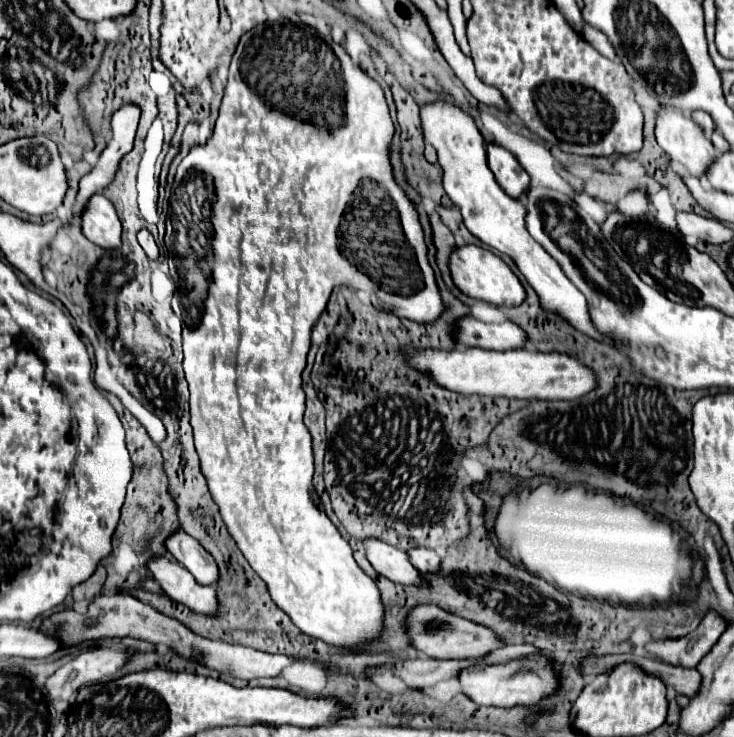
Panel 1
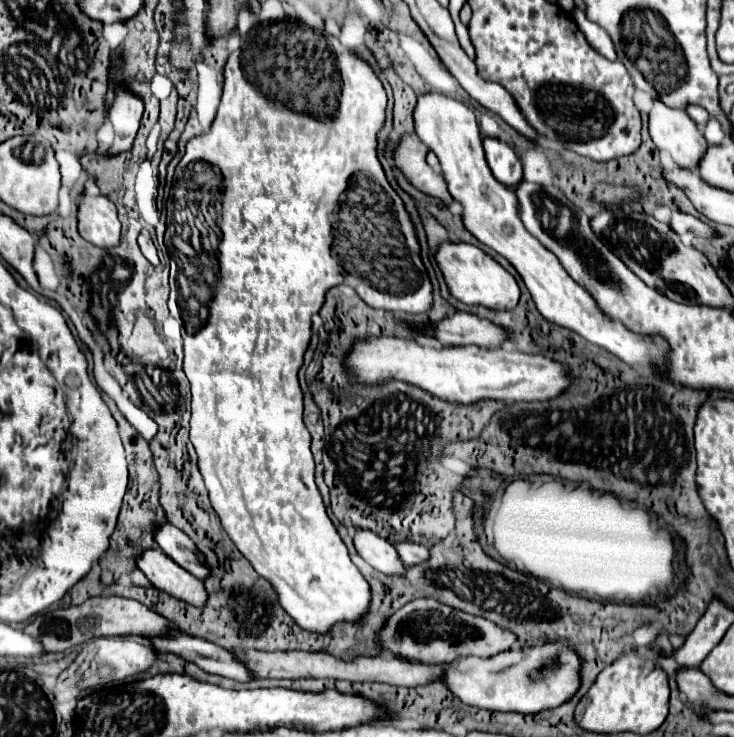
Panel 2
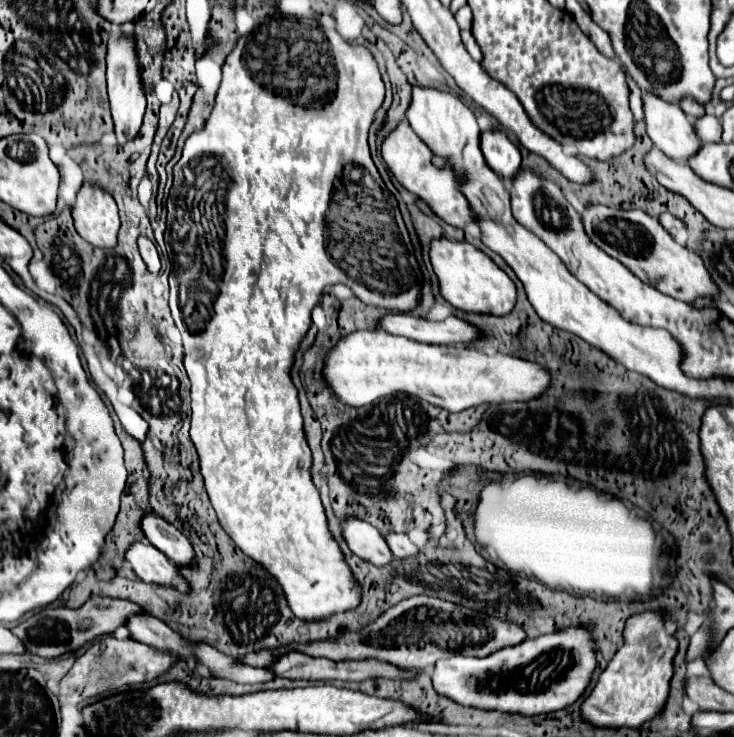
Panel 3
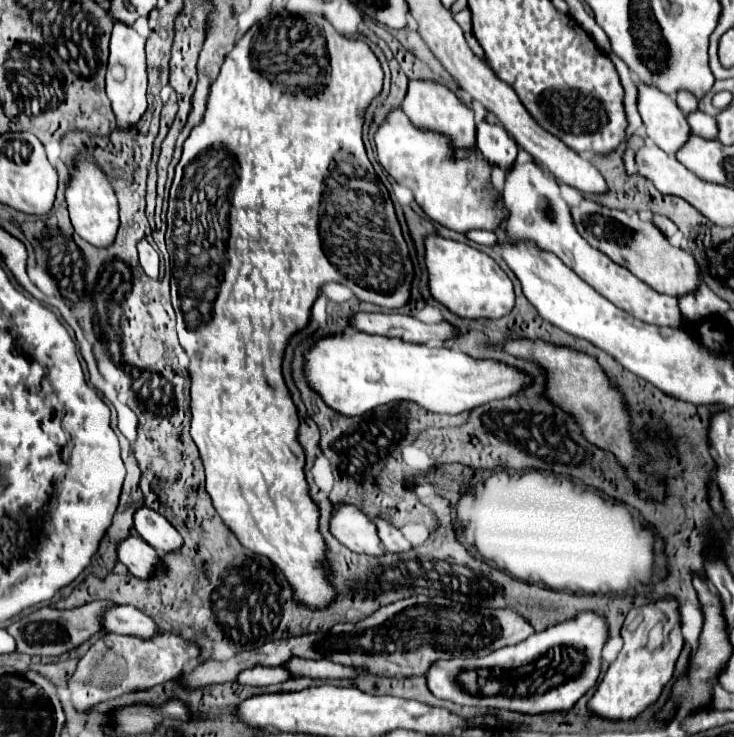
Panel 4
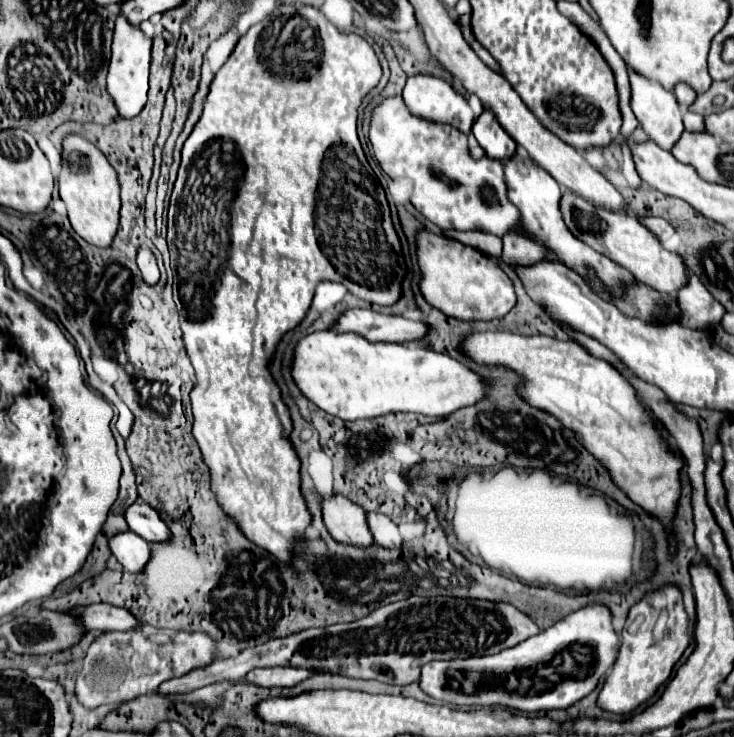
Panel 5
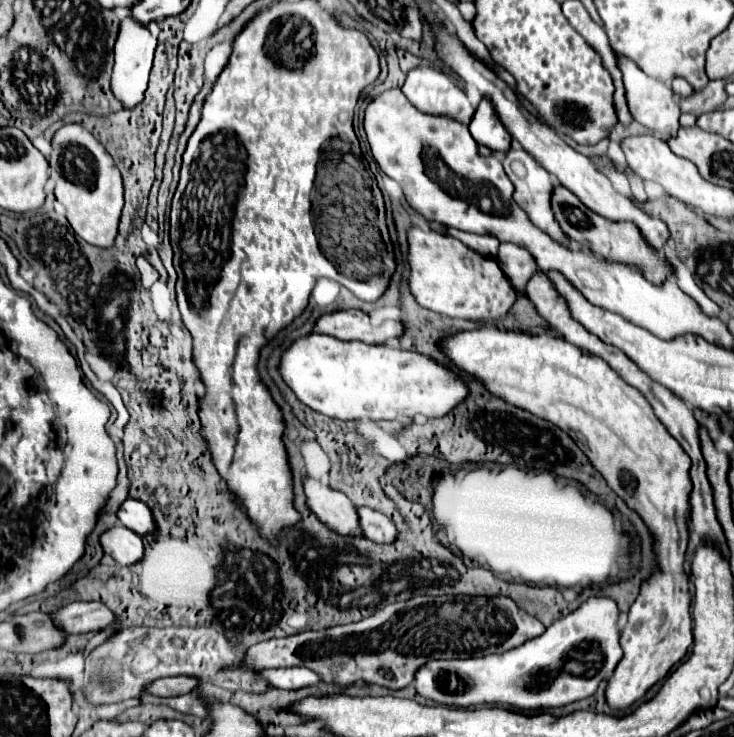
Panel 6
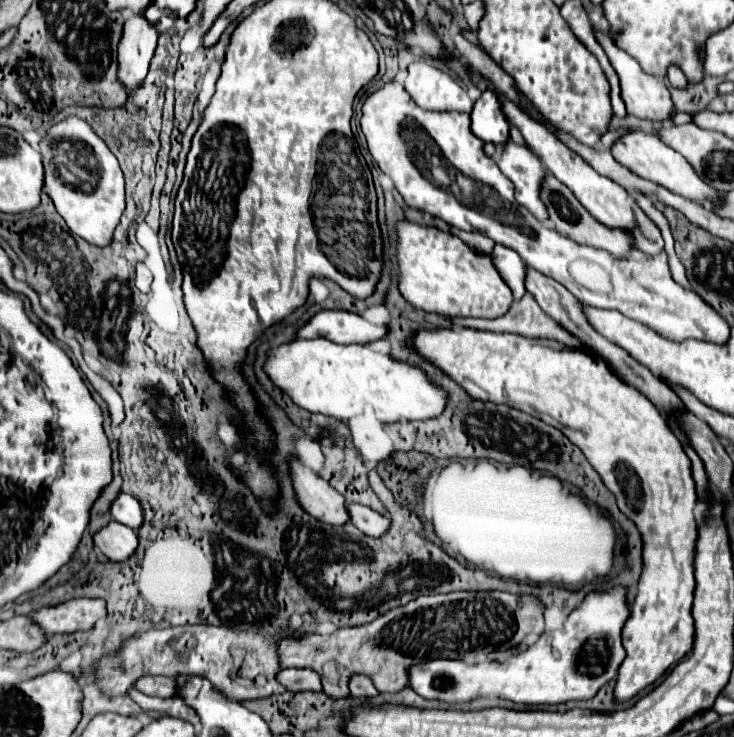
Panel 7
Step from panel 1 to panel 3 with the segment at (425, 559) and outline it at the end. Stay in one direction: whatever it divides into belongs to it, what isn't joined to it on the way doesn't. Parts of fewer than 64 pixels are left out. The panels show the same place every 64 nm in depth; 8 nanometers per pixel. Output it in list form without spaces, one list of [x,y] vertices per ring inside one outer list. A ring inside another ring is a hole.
[[[386,534],[386,544],[392,550],[392,554],[396,558],[404,558],[404,556],[412,556],[418,552],[418,548],[408,540],[406,534]]]

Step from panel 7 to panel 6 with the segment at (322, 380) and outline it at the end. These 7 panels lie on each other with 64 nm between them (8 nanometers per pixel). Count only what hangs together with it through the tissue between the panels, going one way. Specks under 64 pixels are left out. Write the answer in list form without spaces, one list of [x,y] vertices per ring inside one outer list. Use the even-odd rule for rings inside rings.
[[[324,334],[294,340],[282,352],[278,372],[304,406],[340,420],[366,416],[372,420],[412,420],[416,414],[440,418],[468,394],[454,368],[442,366],[428,356],[364,342],[342,342]]]

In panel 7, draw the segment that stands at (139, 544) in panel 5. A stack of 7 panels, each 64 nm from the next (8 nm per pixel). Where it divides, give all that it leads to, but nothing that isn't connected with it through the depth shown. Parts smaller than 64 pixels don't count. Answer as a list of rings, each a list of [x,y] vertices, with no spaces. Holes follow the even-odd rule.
[[[112,520],[100,532],[96,532],[92,538],[94,538],[94,546],[98,546],[102,554],[112,562],[120,562],[132,556],[138,544],[136,532],[116,520]]]

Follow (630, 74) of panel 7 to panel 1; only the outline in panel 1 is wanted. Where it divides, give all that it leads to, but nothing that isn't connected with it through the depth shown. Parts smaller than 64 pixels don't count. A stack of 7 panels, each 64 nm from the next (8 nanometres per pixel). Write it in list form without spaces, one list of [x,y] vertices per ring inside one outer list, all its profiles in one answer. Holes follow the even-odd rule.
[[[662,106],[656,114],[654,136],[656,136],[656,142],[660,144],[660,148],[666,152],[672,170],[674,167],[683,167],[694,176],[702,176],[704,168],[708,166],[708,160],[712,160],[712,156],[716,156],[716,148],[704,136],[702,128],[694,120],[682,112],[666,108],[666,106]]]

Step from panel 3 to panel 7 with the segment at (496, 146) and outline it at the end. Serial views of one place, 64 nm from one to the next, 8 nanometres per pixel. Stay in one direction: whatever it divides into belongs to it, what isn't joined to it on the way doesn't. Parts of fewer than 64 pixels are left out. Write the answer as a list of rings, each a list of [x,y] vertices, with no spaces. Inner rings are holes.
[[[484,90],[472,110],[472,132],[484,142],[502,146],[510,134],[510,124],[502,112],[502,104],[494,90]]]

